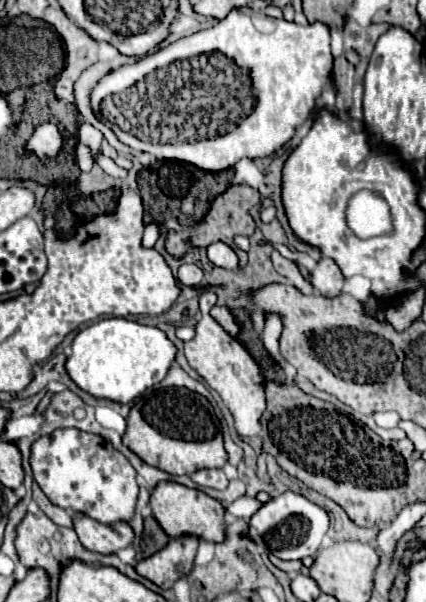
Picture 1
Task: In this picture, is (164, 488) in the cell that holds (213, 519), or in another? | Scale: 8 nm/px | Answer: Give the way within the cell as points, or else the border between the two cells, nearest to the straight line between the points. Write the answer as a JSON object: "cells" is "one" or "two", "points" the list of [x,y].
{"cells":"one","points":[[190,503]]}

